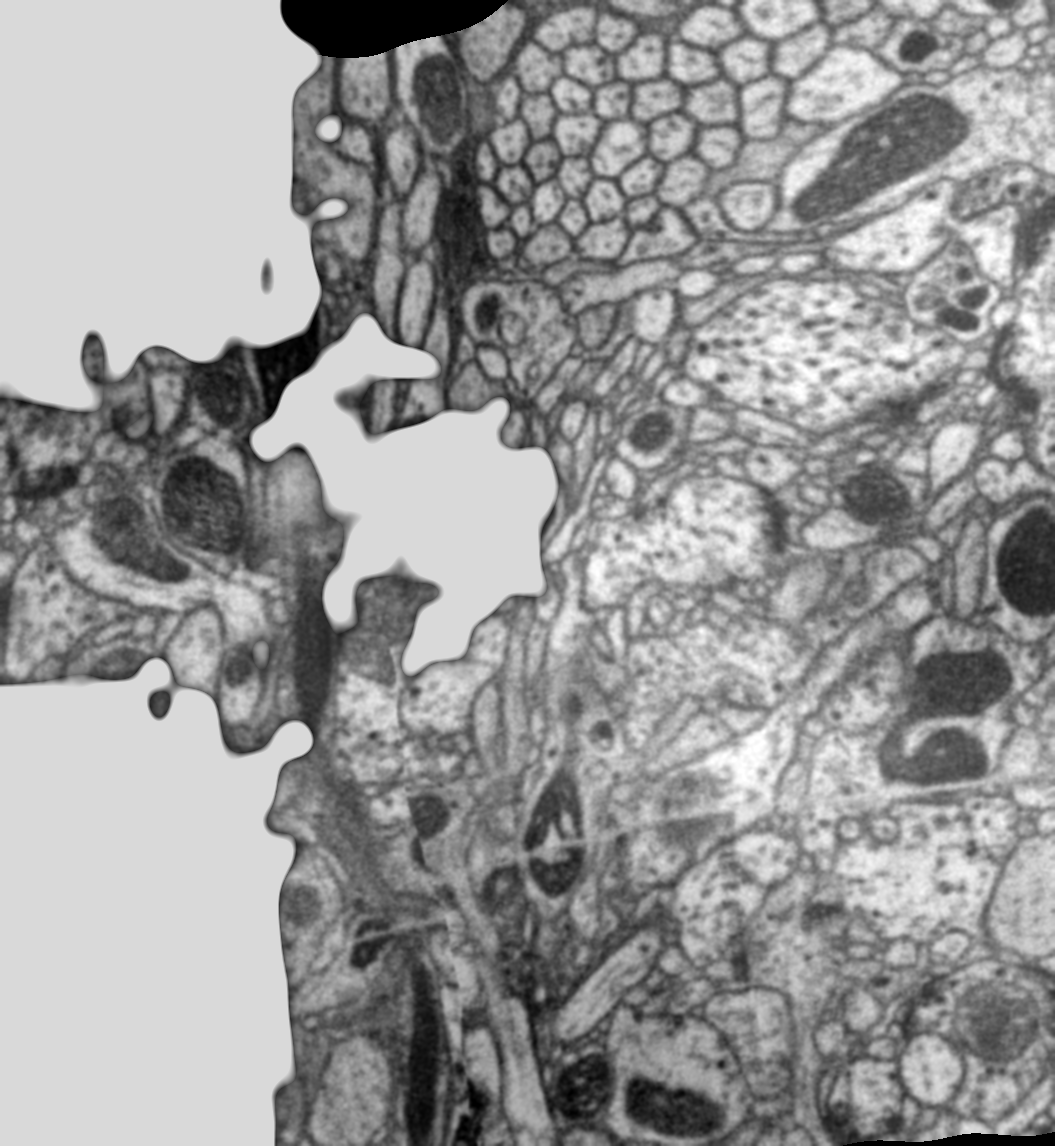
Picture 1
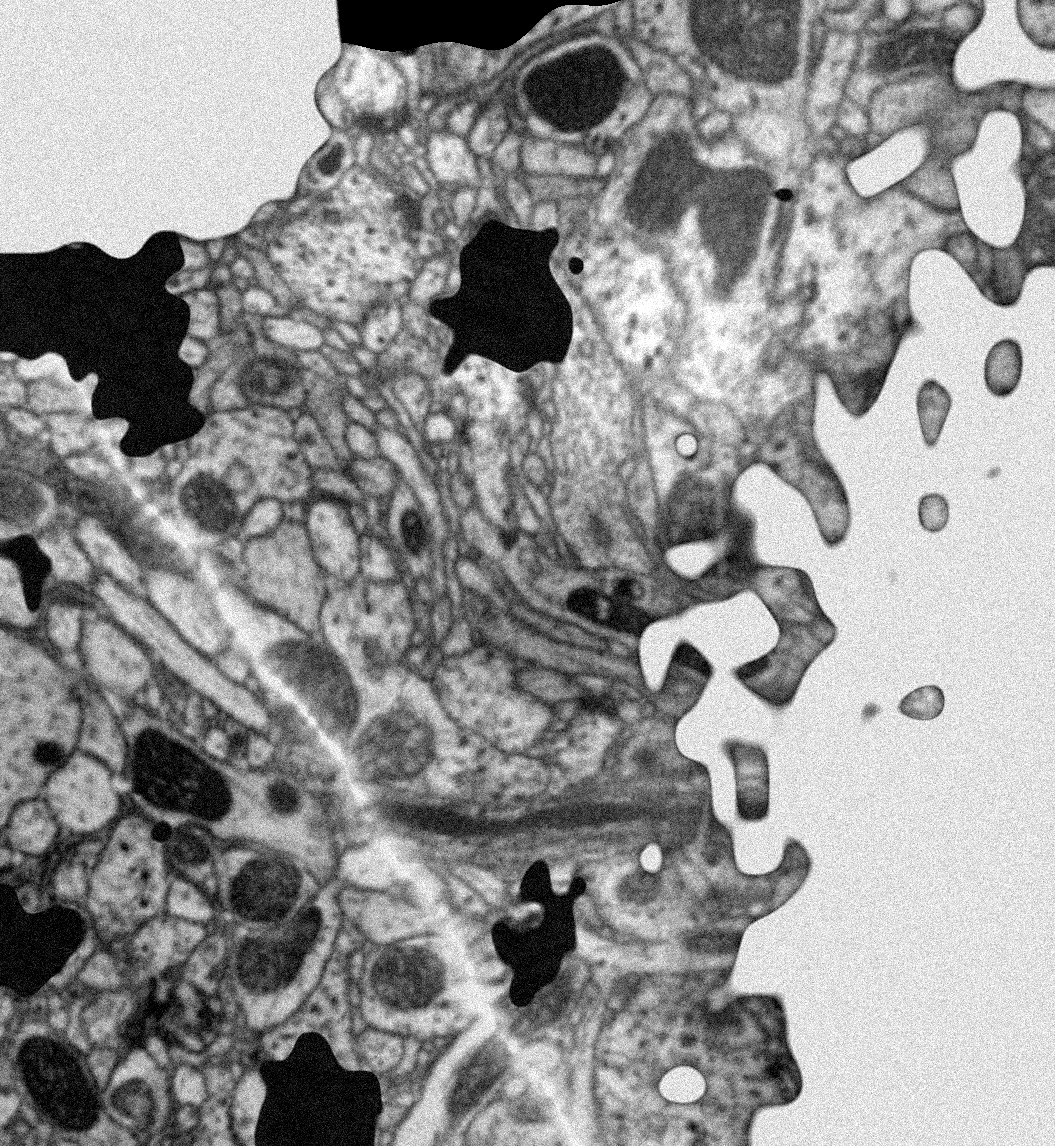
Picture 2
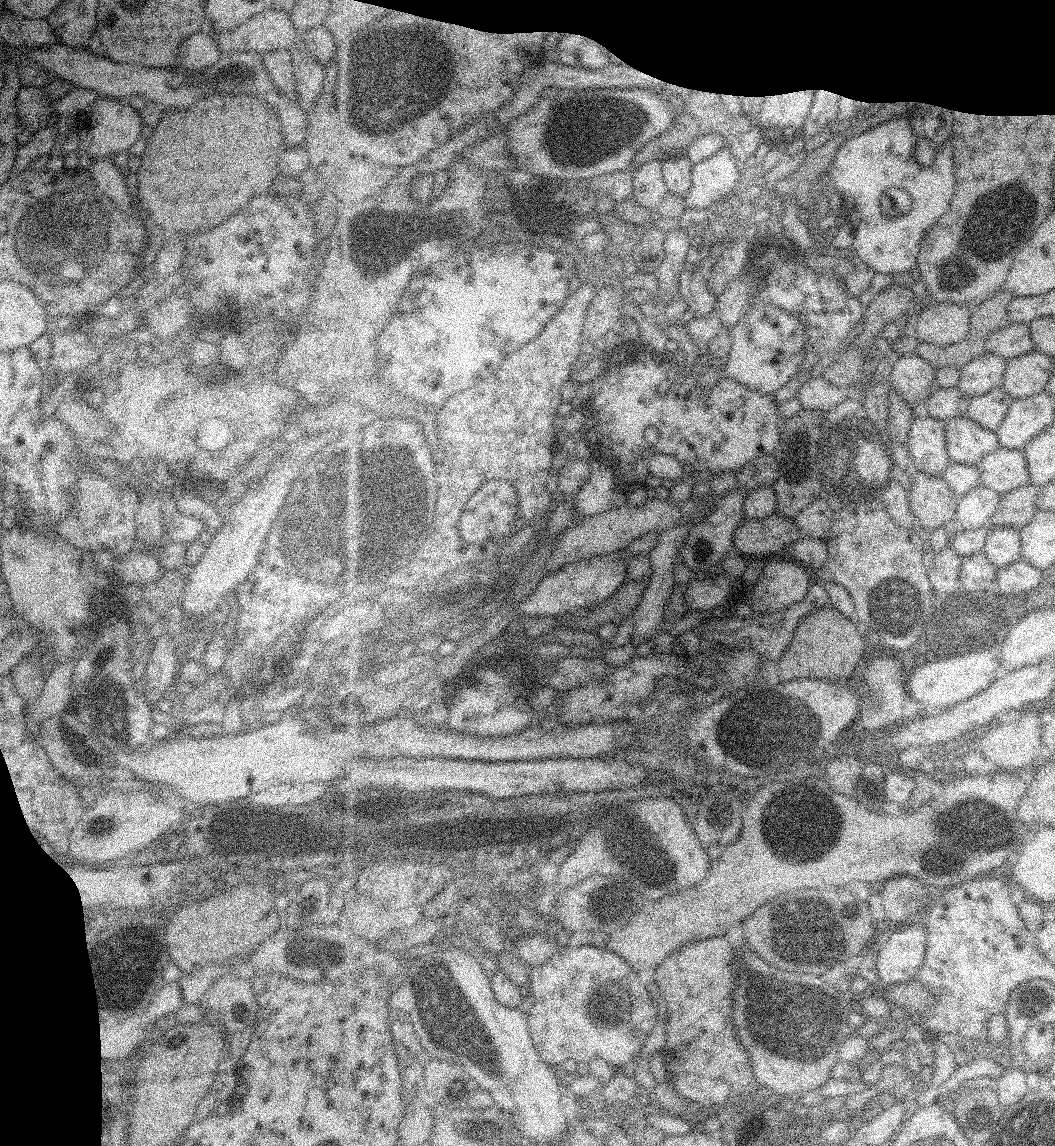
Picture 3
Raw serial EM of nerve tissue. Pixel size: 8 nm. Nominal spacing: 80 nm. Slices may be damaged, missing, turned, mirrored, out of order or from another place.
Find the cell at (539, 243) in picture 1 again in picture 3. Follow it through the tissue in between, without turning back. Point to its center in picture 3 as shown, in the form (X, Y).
(933, 504)

